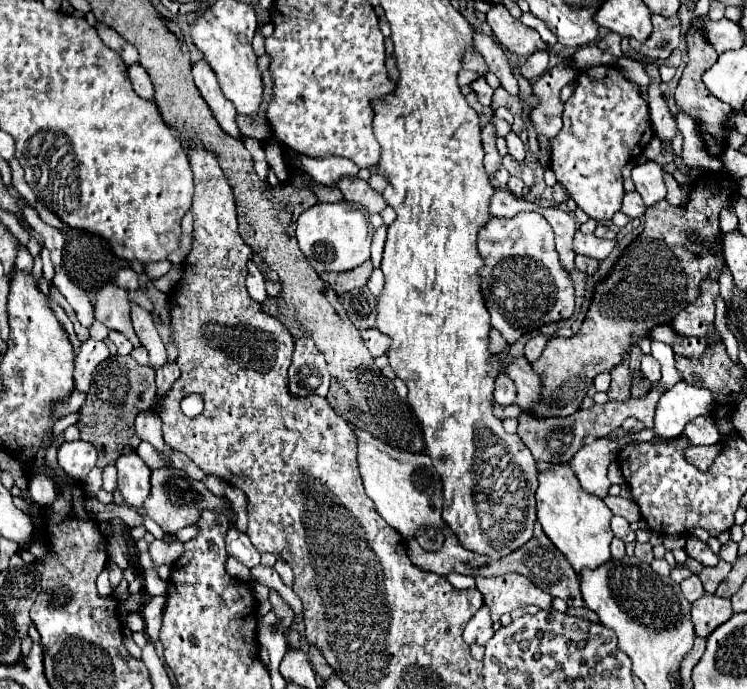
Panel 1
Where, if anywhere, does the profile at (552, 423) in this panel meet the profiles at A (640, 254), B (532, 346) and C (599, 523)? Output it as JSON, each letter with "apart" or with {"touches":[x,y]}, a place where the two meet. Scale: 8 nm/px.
{"A":{"touches":[551,416]},"B":"apart","C":{"touches":[559,463]}}

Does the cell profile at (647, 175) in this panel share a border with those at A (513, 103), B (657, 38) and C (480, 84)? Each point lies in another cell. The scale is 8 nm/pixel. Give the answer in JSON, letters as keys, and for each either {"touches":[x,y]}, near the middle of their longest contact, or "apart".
{"A":"apart","B":"apart","C":"apart"}

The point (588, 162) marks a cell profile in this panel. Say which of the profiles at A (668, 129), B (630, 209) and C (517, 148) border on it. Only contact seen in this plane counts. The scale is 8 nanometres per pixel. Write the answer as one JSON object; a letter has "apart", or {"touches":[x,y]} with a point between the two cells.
{"A":{"touches":[649,118]},"B":{"touches":[621,200]},"C":"apart"}

